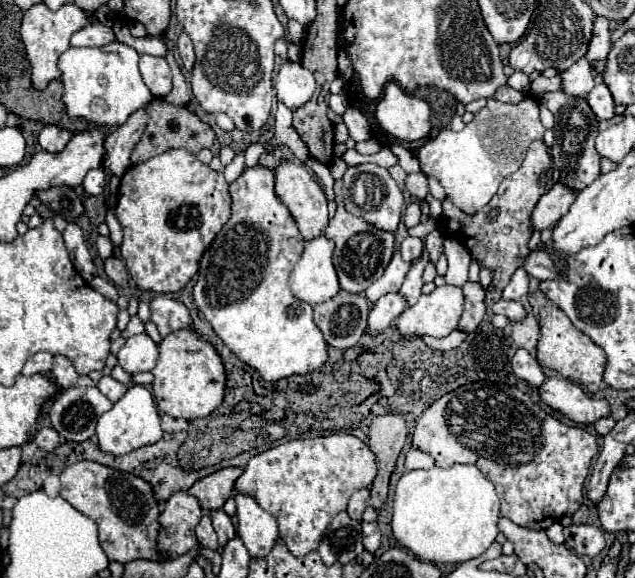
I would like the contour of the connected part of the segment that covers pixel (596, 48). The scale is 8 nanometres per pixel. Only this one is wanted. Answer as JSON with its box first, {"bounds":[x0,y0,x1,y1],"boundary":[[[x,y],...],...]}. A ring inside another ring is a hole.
{"bounds":[587,17,611,83],"boundary":[[[597,17],[593,23],[593,37],[589,41],[589,51],[587,51],[587,59],[597,67],[597,83],[601,83],[601,71],[605,67],[605,57],[611,49],[609,43],[609,19],[607,17]]]}

